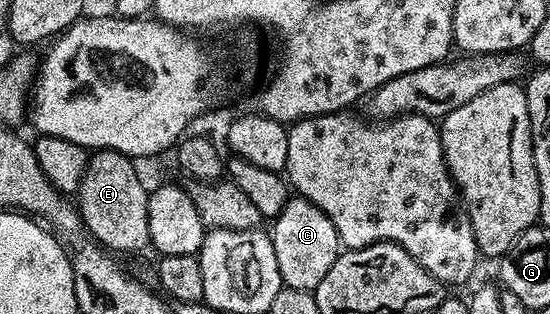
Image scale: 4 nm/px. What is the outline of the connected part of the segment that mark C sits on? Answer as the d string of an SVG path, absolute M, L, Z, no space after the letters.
M302 197L288 198L281 213L273 220L269 234L273 241L273 253L277 253L277 269L281 269L281 277L285 287L314 292L317 285L333 269L333 261L341 253L341 244L337 229L333 229L333 221L317 209L308 199Z

